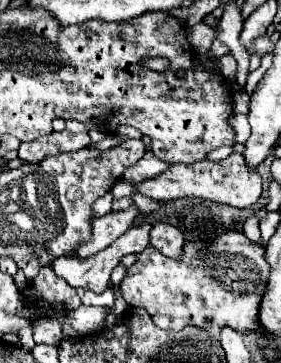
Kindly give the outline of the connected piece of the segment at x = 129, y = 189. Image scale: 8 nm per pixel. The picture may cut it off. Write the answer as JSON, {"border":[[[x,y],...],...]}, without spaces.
{"border":[[[232,152],[226,160],[212,162],[212,160],[200,160],[194,164],[172,164],[166,172],[158,174],[156,178],[150,178],[140,184],[128,184],[122,178],[114,184],[110,190],[114,198],[132,196],[132,192],[140,192],[154,200],[176,200],[176,198],[202,198],[216,204],[228,204],[234,208],[252,208],[262,196],[262,180],[256,170],[246,170],[242,162],[242,154]]]}

